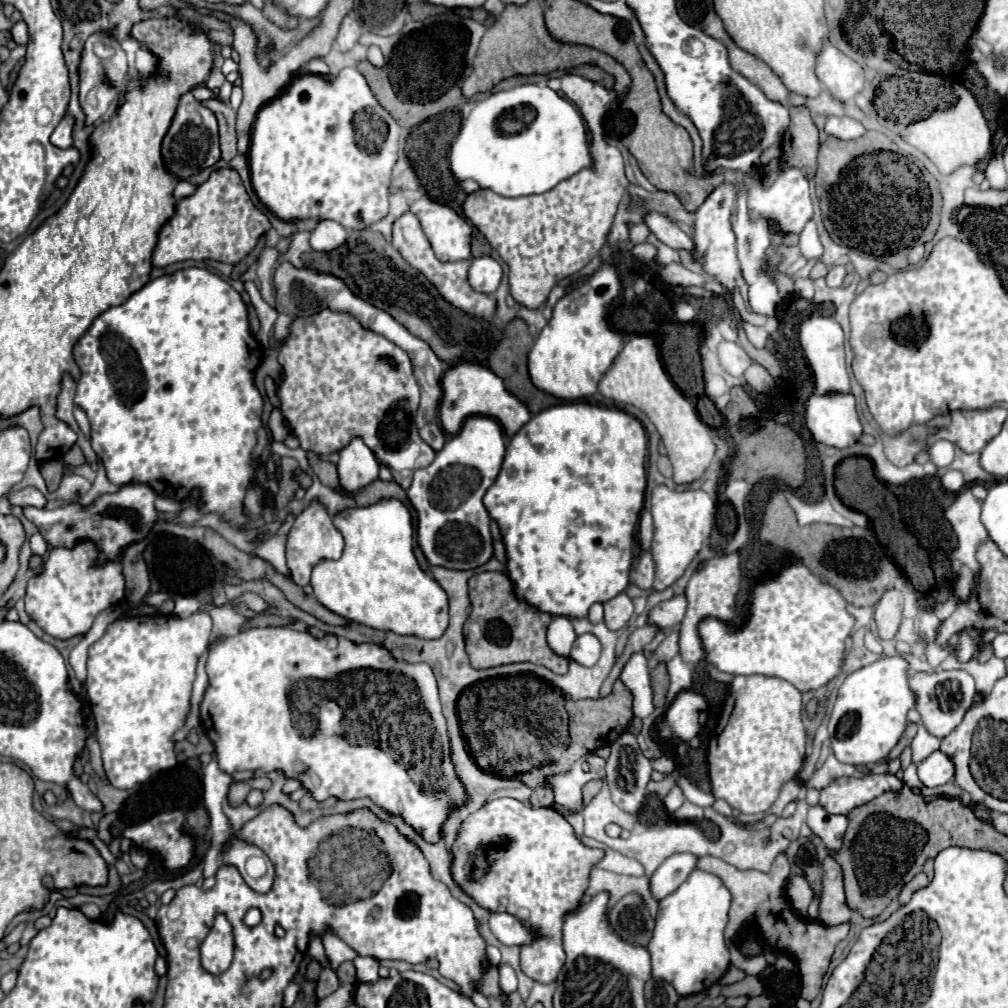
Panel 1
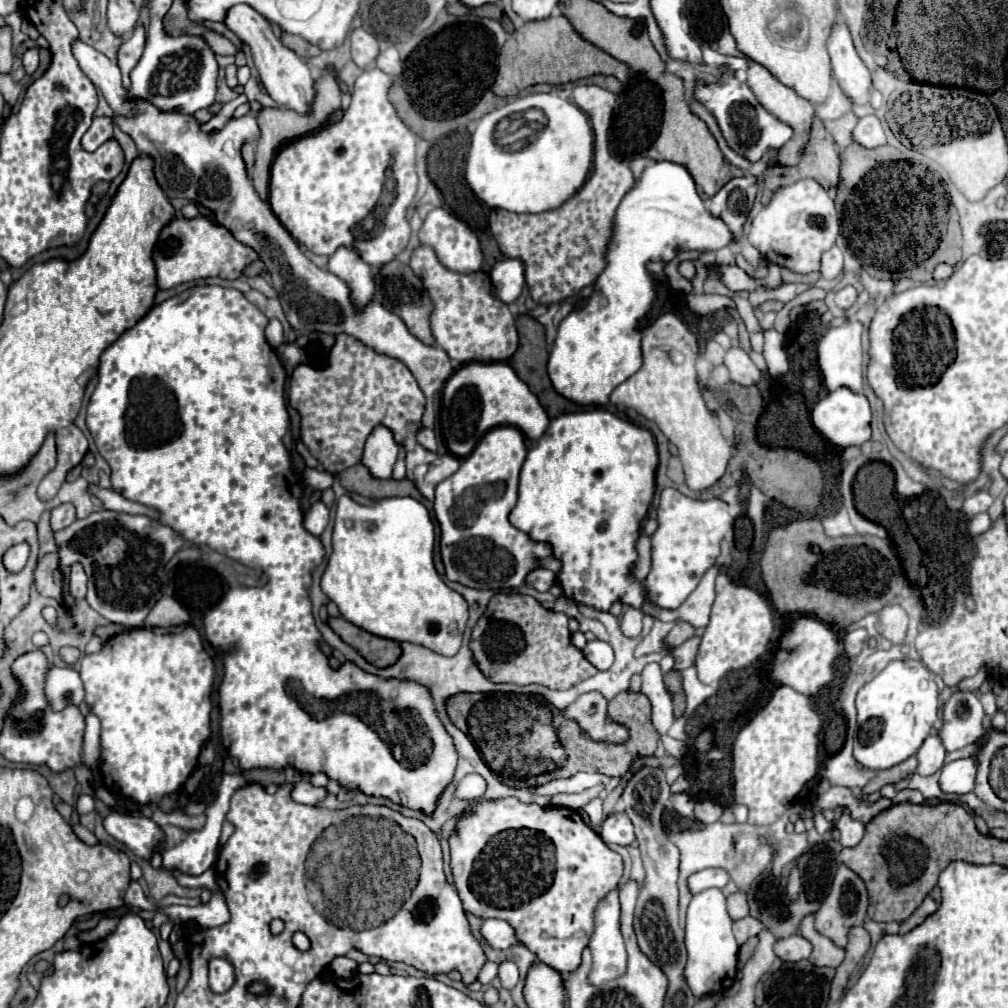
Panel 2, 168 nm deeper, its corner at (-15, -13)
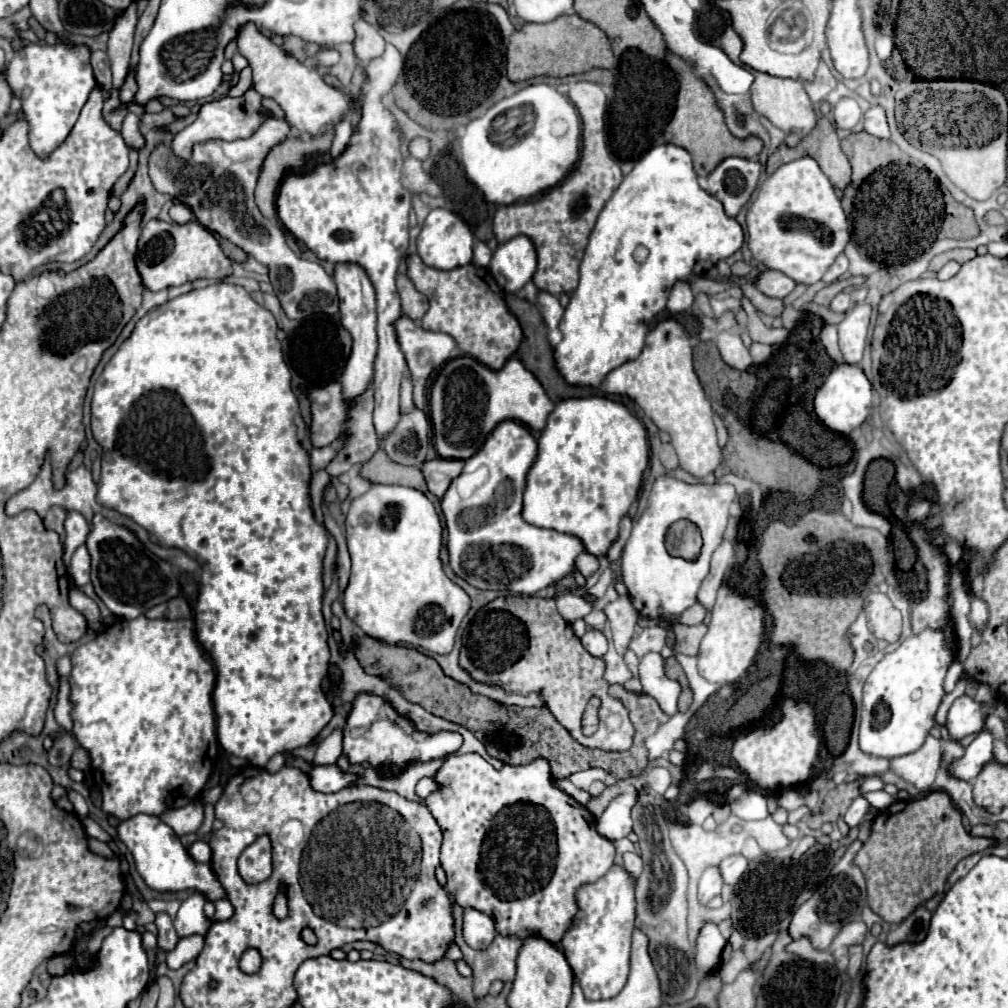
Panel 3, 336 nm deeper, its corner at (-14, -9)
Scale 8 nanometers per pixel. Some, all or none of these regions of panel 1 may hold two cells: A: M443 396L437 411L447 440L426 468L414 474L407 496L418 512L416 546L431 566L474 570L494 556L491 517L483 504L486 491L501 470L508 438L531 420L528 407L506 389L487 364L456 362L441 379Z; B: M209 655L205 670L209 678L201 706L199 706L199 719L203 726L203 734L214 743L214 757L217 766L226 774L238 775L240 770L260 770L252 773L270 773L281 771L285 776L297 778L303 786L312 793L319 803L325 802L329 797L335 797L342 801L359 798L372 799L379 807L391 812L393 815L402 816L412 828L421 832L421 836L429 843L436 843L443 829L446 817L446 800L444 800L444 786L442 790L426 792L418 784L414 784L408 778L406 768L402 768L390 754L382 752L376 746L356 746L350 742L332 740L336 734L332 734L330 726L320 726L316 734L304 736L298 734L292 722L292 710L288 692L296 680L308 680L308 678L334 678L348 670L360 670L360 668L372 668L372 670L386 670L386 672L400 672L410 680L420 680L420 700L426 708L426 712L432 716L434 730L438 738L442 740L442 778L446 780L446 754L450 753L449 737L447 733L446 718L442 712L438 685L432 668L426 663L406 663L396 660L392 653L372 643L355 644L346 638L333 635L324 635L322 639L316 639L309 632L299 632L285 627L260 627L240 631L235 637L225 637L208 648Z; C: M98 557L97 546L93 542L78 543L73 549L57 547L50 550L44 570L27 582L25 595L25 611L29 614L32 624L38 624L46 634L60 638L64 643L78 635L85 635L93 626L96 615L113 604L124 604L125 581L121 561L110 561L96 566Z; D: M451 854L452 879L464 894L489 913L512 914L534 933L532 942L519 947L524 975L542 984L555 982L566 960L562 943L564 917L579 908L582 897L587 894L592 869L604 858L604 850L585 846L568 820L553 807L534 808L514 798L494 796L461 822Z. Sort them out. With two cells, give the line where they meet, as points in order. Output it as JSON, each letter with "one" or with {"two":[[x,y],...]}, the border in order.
{"A":{"two":[[448,436],[455,434],[470,415],[481,414],[494,418],[507,438]]},"B":"one","C":"one","D":"one"}

